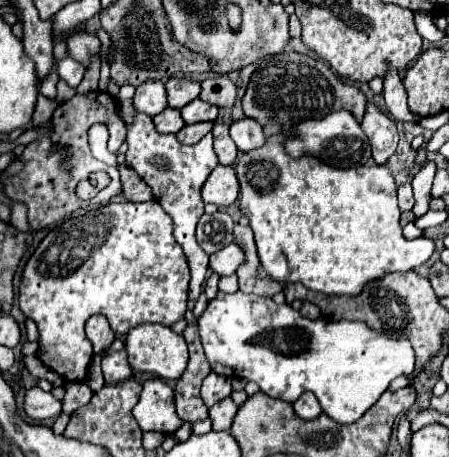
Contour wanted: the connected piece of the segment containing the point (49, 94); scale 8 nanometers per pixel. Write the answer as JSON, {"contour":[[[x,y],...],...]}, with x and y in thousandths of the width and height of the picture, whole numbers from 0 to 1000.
{"contour":[[[114,160],[96,182],[91,182],[91,190],[87,190],[87,204],[91,208],[100,208],[105,217],[122,217],[122,208],[127,208],[127,199],[122,199],[122,186],[127,186],[127,177],[131,177],[131,168],[127,168],[127,160]]]}

